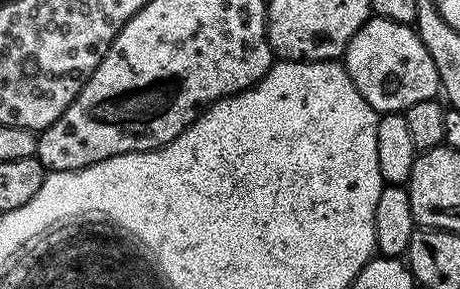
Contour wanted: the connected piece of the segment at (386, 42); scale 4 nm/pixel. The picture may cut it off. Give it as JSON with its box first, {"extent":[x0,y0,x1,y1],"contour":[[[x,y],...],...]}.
{"extent":[343,17,441,113],"contour":[[[370,17],[368,21],[351,37],[343,56],[345,72],[351,77],[355,89],[363,93],[363,101],[371,105],[378,113],[403,113],[418,101],[437,99],[441,91],[439,73],[435,69],[435,61],[431,61],[431,53],[427,53],[423,41],[419,41],[417,32],[407,23],[396,23],[386,19]]]}

